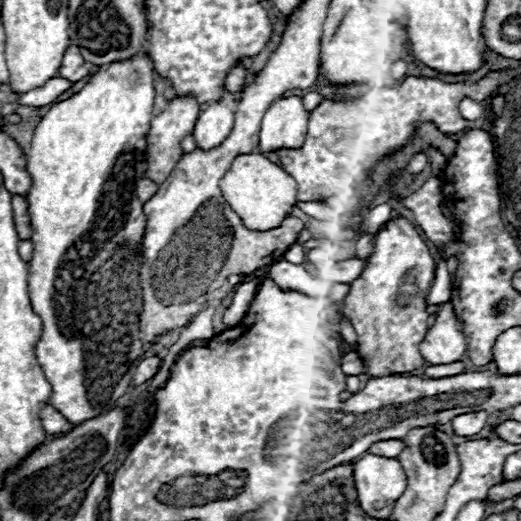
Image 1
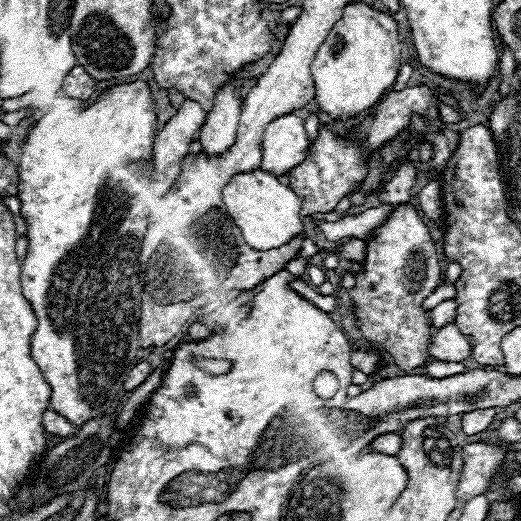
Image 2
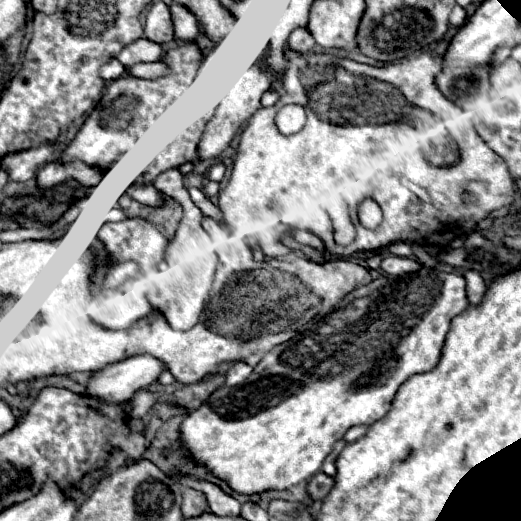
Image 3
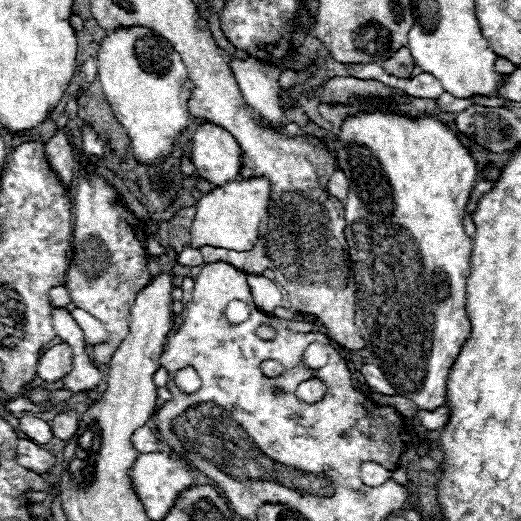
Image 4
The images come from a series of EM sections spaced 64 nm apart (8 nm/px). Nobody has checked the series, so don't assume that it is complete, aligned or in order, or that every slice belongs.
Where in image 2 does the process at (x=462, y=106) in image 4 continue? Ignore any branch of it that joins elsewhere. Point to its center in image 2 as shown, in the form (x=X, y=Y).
(x=13, y=118)

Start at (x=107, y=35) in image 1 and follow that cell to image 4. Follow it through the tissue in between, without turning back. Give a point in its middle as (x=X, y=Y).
(x=366, y=11)

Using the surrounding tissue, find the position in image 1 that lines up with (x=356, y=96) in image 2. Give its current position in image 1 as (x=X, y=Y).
(x=356, y=82)

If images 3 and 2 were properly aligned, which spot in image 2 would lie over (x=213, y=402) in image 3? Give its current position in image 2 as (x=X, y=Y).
(x=148, y=162)

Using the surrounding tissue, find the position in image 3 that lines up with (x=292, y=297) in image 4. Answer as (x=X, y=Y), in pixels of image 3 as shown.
(x=286, y=261)

